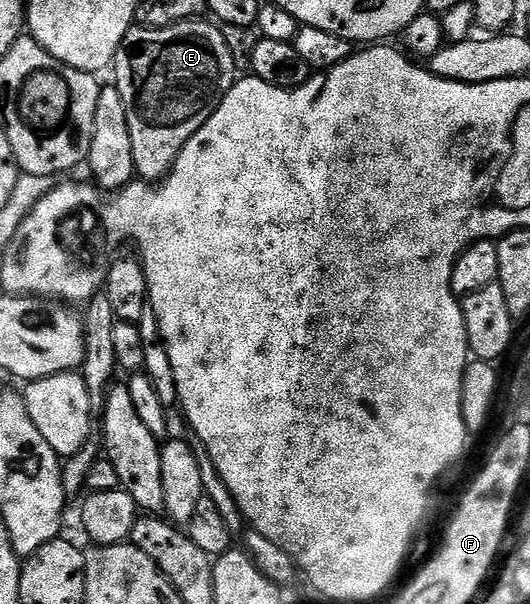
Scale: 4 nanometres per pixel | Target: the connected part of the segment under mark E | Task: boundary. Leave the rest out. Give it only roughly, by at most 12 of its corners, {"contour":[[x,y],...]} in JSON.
{"contour":[[206,17],[135,25],[112,64],[139,180],[240,78]]}

